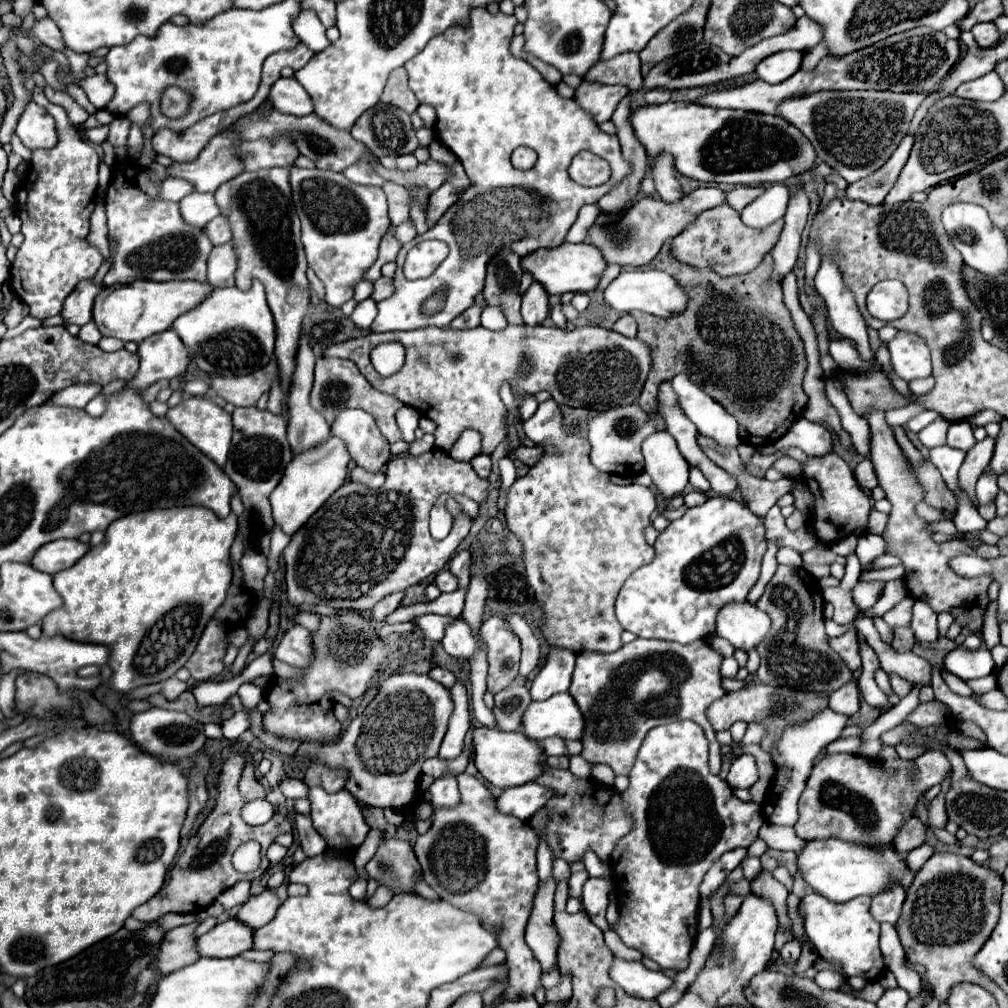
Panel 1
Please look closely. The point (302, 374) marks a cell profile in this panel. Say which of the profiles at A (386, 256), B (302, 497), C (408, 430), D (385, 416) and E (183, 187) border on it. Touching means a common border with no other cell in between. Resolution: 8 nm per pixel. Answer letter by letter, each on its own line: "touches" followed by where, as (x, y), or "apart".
A: apart
B: touches (312, 446)
C: apart
D: touches (309, 396)
E: apart

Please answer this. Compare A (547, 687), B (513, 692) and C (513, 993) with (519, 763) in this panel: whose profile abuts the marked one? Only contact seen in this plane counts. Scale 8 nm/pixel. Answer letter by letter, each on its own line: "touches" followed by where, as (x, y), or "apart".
A: apart
B: touches (509, 731)
C: touches (482, 779)

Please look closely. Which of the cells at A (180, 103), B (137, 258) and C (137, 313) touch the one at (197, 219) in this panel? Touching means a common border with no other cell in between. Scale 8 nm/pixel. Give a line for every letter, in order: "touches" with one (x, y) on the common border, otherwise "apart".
A: apart
B: touches (185, 221)
C: apart

